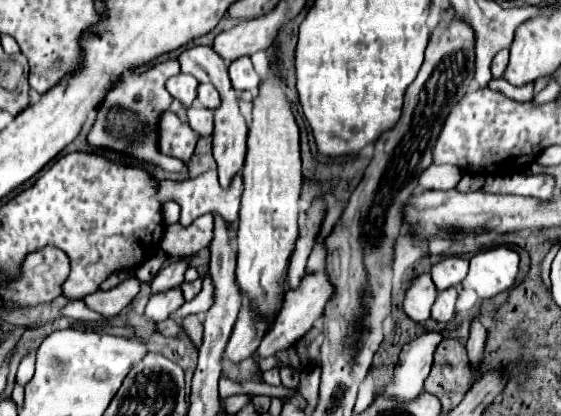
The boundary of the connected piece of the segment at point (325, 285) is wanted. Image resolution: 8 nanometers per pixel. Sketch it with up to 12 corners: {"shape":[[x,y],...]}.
{"shape":[[326,270],[286,292],[256,356],[296,344],[322,318],[334,284]]}

